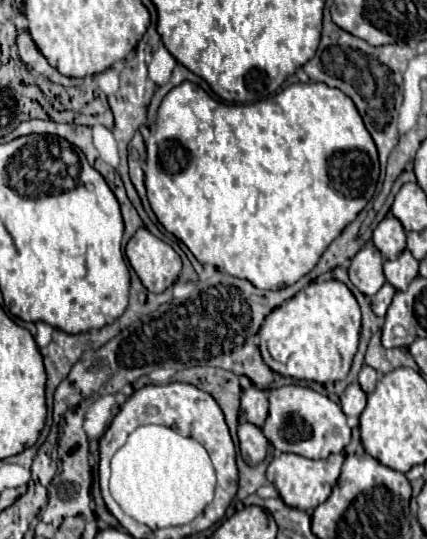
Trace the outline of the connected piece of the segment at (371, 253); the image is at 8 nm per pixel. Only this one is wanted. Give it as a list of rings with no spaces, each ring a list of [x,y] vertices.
[[[368,241],[350,261],[348,273],[350,273],[350,281],[364,293],[364,295],[376,295],[378,289],[386,283],[384,273],[382,273],[382,263],[384,257],[380,255],[380,251],[376,249],[376,245],[372,241]]]

